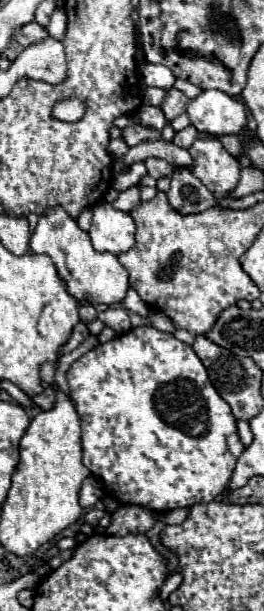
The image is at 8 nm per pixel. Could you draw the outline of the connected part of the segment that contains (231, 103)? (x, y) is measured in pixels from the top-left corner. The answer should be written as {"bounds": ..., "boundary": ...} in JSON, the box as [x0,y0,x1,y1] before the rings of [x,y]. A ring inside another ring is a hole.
{"bounds":[186,91,248,135],"boundary":[[[202,91],[186,109],[198,131],[212,135],[238,135],[248,125],[248,111],[240,99],[222,91]]]}

